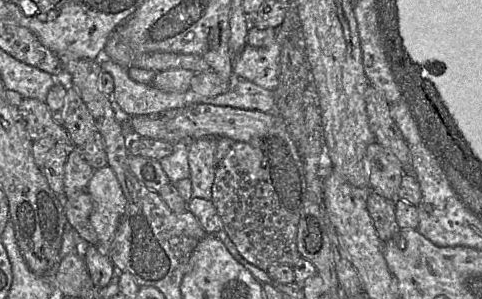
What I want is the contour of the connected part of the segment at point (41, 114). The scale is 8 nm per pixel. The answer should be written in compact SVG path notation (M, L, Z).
M24 98L17 109L25 120L26 130L32 141L52 137L56 142L72 145L67 131L54 121L46 103Z

